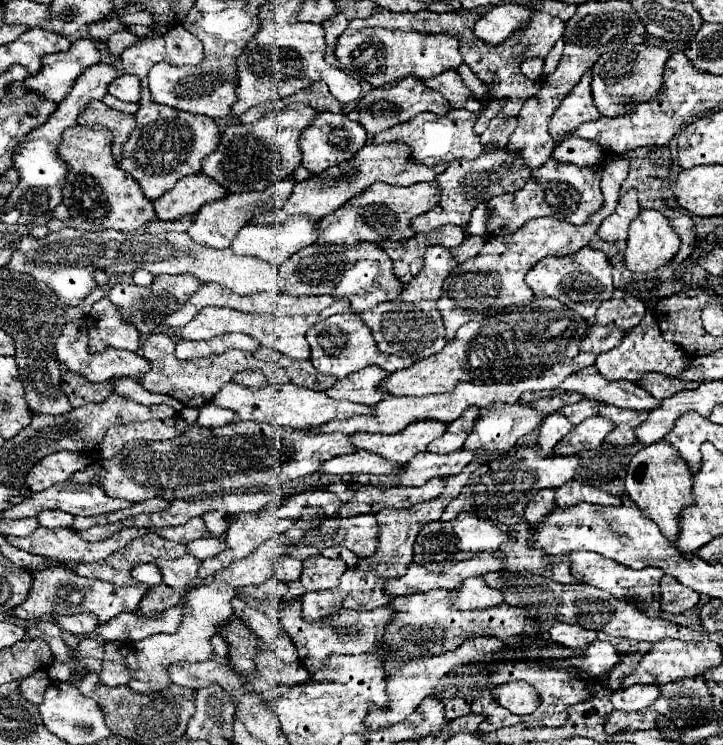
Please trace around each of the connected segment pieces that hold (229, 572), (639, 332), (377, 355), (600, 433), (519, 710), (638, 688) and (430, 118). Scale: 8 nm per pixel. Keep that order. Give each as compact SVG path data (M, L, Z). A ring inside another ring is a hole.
M303 508L303 516L295 522L295 526L291 530L287 530L283 536L273 538L265 544L261 544L255 552L251 552L249 556L231 562L227 568L219 570L213 574L213 582L193 588L189 592L189 596L185 598L187 610L185 610L185 618L179 626L179 630L175 634L155 634L151 638L143 638L135 644L131 644L129 654L127 654L127 666L133 670L133 680L129 682L131 688L135 688L137 692L159 692L163 688L167 688L167 684L171 684L169 676L167 676L167 666L173 662L203 662L207 660L213 650L209 646L209 638L213 634L217 634L217 624L229 620L233 616L233 608L231 608L231 598L237 592L237 586L249 586L249 584L261 584L265 580L269 580L273 576L273 568L275 568L275 560L283 558L283 554L295 546L307 532L311 532L313 528L317 528L323 522L323 516L319 512L319 508Z
M647 312L643 316L643 320L623 336L623 340L617 348L603 352L595 362L597 370L607 380L631 380L631 382L637 382L649 370L663 372L663 374L669 374L669 376L681 376L683 372L687 372L689 364L691 364L691 358L687 358L683 348L673 344L673 342L667 342L663 338L659 324L657 324L655 316L651 312Z
M353 312L333 314L333 316L321 320L319 324L313 324L311 330L307 332L307 342L311 346L311 362L313 362L315 370L321 374L335 376L337 380L345 378L351 372L357 372L359 368L371 366L371 364L377 364L383 370L393 374L397 370L411 366L411 362L415 362L413 358L401 358L395 354L379 352L373 336L371 336L371 330Z
M591 416L591 418L583 420L581 424L573 426L571 432L563 440L559 440L559 444L555 444L553 452L555 452L555 456L575 456L585 450L597 448L603 444L603 440L611 432L611 428L613 428L613 424L609 420Z
M523 680L505 682L497 686L493 690L493 696L501 706L505 706L513 714L531 714L533 708L537 708L539 704L539 696Z
M635 684L623 690L617 690L611 698L613 706L617 710L633 712L633 710L643 710L651 706L657 698L661 696L661 686L657 684Z
M451 110L445 116L425 112L411 118L409 122L403 122L399 126L393 126L375 134L371 142L373 144L403 142L411 148L411 160L415 164L425 164L425 166L437 166L443 162L453 162L457 158L477 158L485 148L479 142L479 136L473 132L475 120L477 116L469 110Z

